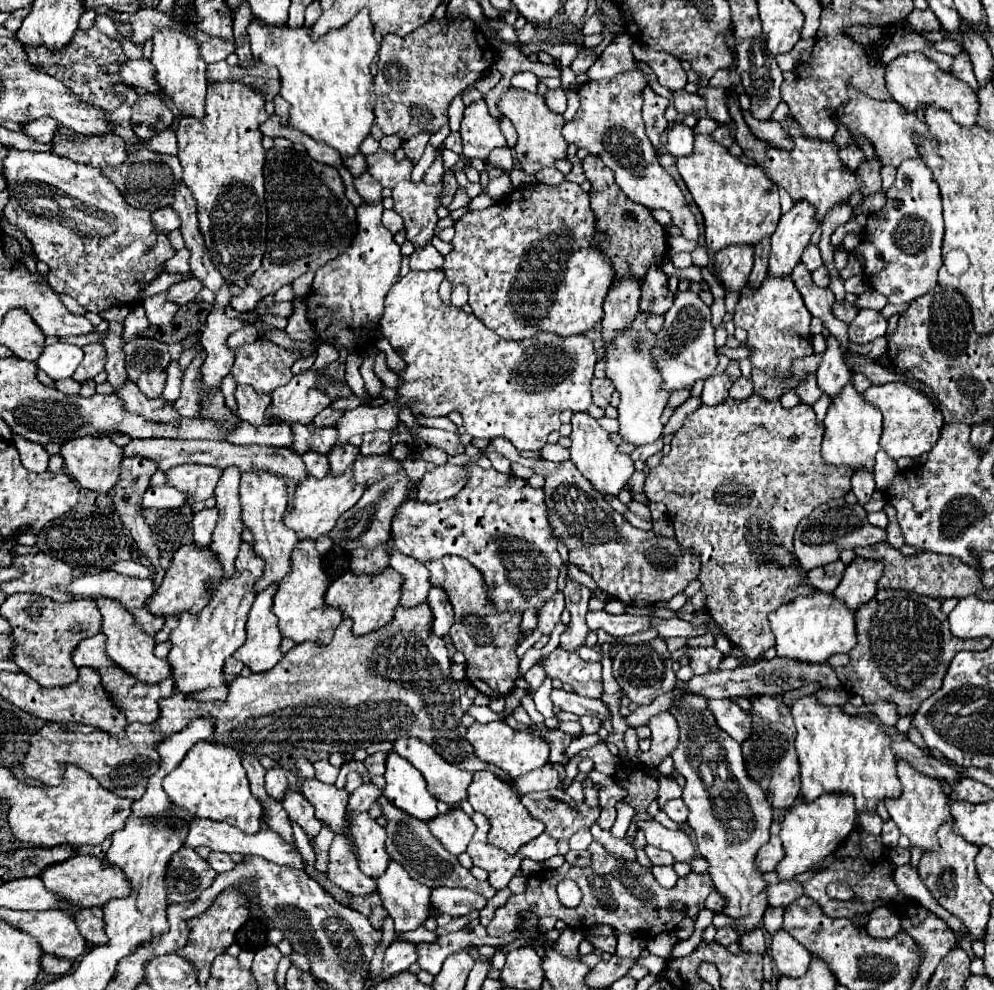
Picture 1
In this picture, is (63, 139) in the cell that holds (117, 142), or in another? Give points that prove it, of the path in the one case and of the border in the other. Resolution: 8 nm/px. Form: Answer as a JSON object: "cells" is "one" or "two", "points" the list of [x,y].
{"cells":"one","points":[[89,148]]}

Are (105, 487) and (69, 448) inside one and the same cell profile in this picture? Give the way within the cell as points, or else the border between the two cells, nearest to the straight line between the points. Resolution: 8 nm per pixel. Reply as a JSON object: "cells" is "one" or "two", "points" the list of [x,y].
{"cells":"one","points":[[72,460]]}

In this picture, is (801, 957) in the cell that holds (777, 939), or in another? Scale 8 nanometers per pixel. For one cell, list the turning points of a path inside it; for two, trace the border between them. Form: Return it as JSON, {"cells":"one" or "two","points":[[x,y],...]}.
{"cells":"one","points":[[789,947]]}

